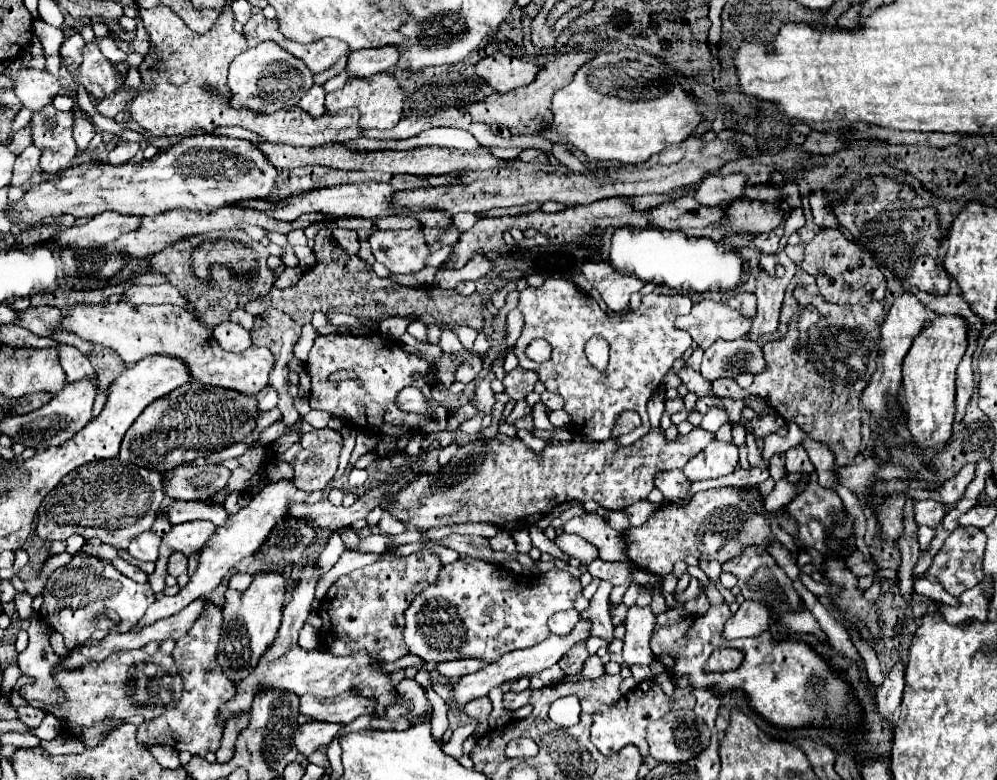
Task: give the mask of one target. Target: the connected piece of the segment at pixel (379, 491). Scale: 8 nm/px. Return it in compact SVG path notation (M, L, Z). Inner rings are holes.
M387 485L377 487L363 495L361 499L355 501L351 507L333 507L327 499L319 503L293 503L287 517L295 519L307 519L315 529L325 529L325 531L337 531L345 525L351 525L357 519L365 519L373 507L381 505L381 495L387 491Z

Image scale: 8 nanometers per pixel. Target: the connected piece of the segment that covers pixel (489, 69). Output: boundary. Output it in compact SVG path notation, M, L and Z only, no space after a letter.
M503 53L485 57L477 63L477 73L499 93L507 93L533 83L539 69L541 67L535 63L527 63L517 57L507 57Z

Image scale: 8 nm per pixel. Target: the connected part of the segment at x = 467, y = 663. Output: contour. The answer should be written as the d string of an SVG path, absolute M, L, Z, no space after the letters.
M457 659L457 661L441 661L441 665L437 665L437 671L445 677L453 677L459 679L463 675L469 675L473 671L479 671L481 667L485 667L483 661L475 661L475 659Z

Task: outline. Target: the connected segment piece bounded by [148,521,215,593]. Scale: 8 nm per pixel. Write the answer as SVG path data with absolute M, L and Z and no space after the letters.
M187 521L171 527L171 531L161 541L155 573L148 576L148 582L151 583L154 593L161 592L165 586L169 555L175 551L181 551L189 557L195 549L201 551L203 545L213 535L213 531L215 531L215 525L211 521Z

